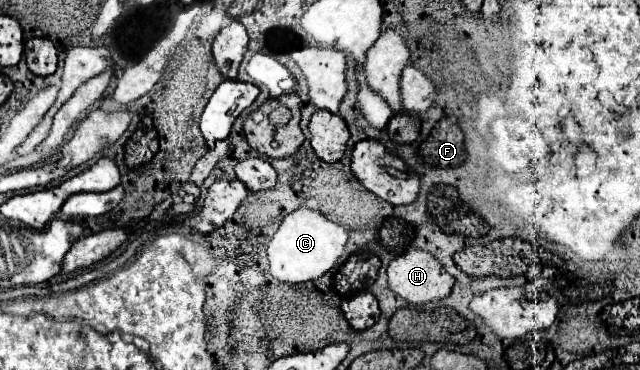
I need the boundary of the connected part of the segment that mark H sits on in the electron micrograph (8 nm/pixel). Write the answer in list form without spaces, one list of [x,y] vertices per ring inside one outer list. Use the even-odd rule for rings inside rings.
[[[410,248],[406,250],[402,256],[396,256],[390,266],[388,266],[388,286],[394,294],[398,294],[400,298],[404,298],[408,304],[426,304],[426,302],[434,302],[434,300],[442,300],[450,294],[454,284],[454,278],[450,274],[444,272],[444,268],[440,266],[440,262],[428,254],[426,250],[416,250]]]

